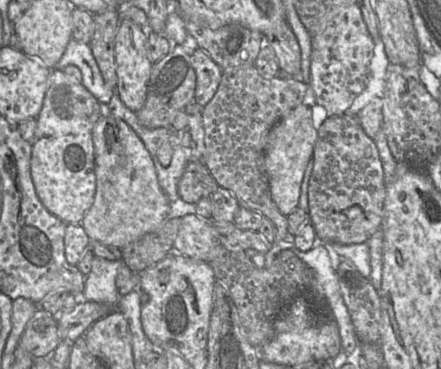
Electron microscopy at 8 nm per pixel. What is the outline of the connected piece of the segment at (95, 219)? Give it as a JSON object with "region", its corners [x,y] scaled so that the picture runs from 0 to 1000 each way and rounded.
{"region":[[[229,312],[211,347],[209,374],[215,409],[218,520],[211,556],[181,607],[206,653],[224,653],[274,675],[329,634],[361,621],[381,593],[388,556],[361,501],[342,417],[283,328],[254,312]]]}

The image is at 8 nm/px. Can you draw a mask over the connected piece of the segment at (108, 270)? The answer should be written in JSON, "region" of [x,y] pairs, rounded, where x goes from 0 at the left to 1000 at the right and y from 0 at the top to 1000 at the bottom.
{"region":[[[213,694],[206,734],[193,745],[188,805],[265,837],[277,802],[268,791],[263,751],[279,715],[277,702],[252,707]]]}

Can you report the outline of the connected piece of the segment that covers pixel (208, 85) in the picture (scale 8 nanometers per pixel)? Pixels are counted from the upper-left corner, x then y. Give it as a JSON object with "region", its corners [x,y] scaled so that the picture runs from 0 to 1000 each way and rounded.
{"region":[[[447,130],[431,152],[444,201],[440,271],[463,290],[488,257],[506,195],[456,130]]]}

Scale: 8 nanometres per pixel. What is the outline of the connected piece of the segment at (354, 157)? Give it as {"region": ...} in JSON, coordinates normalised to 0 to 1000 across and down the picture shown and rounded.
{"region":[[[776,309],[769,314],[744,317],[719,352],[719,379],[712,396],[707,431],[712,447],[698,504],[698,596],[712,618],[717,642],[737,659],[769,659],[778,664],[830,656],[864,612],[873,542],[873,493],[868,455],[853,393],[848,382],[825,360],[810,314]]]}

